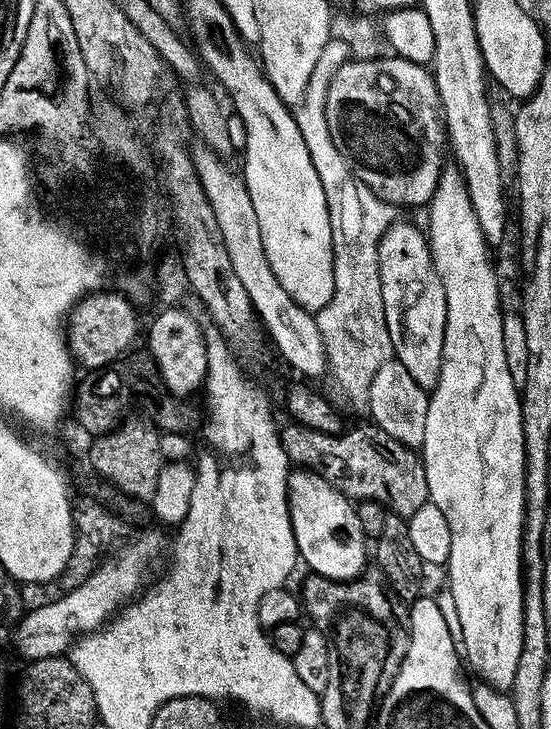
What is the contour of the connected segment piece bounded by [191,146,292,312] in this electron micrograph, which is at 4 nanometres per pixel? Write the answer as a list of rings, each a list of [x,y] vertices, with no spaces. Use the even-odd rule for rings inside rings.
[[[203,146],[191,149],[194,170],[200,179],[202,190],[214,208],[214,219],[222,230],[222,239],[226,242],[226,251],[230,253],[230,263],[234,266],[234,274],[238,274],[246,294],[250,294],[252,309],[266,310],[274,302],[290,302],[290,294],[282,290],[282,282],[274,278],[274,270],[270,270],[270,262],[266,258],[266,250],[262,246],[262,230],[258,230],[258,214],[254,214],[254,202],[250,202],[250,194],[246,190],[243,179],[239,175],[231,176],[221,157]]]

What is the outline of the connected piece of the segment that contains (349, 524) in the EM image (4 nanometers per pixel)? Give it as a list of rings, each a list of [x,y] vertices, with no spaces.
[[[300,470],[300,478],[294,482],[294,486],[304,484],[304,480],[312,482],[310,494],[306,494],[302,488],[288,490],[288,513],[299,559],[308,563],[308,572],[317,572],[331,580],[356,579],[365,571],[364,563],[370,560],[370,544],[362,530],[362,522],[358,522],[357,505],[337,485],[315,470]]]

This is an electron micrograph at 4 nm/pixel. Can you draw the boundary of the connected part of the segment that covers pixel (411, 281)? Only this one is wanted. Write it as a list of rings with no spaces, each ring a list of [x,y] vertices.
[[[403,222],[389,226],[378,246],[378,274],[382,282],[386,326],[392,335],[395,359],[418,386],[425,390],[431,389],[439,374],[449,307],[440,276],[432,265],[432,250],[428,247],[425,233]]]

